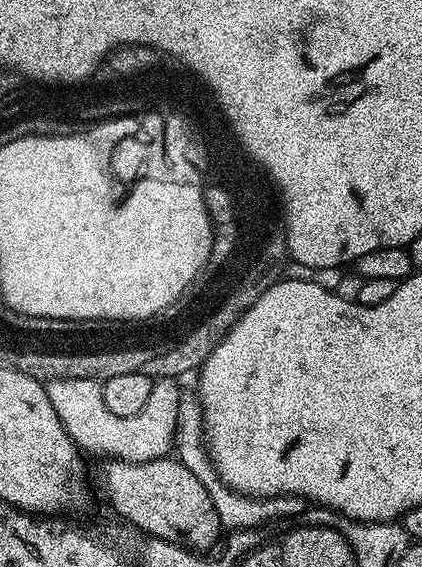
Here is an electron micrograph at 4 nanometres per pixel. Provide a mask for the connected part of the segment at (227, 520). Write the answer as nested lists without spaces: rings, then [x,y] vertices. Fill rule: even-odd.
[[[181,392],[178,403],[178,423],[174,431],[174,456],[182,462],[189,471],[198,475],[202,487],[210,491],[210,499],[214,503],[214,511],[218,511],[218,519],[225,530],[256,529],[260,525],[273,524],[277,519],[291,519],[301,512],[302,501],[298,497],[247,497],[234,491],[216,473],[212,456],[208,453],[208,446],[204,439],[204,426],[199,420],[192,421],[192,409],[197,408],[198,397],[195,392]]]

